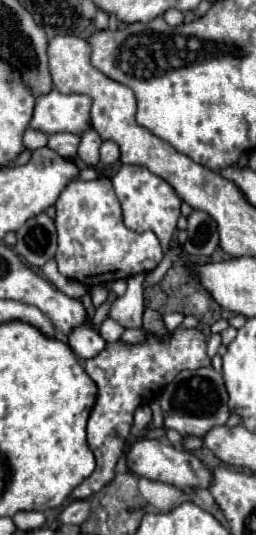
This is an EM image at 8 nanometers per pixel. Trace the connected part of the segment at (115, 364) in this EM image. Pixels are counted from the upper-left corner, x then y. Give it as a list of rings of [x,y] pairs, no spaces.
[[[144,309],[142,329],[148,335],[144,343],[136,343],[136,345],[122,343],[122,341],[108,343],[104,351],[100,351],[94,359],[88,359],[84,363],[84,371],[98,387],[96,403],[92,407],[88,427],[86,427],[88,445],[96,457],[96,469],[86,481],[82,481],[72,491],[74,499],[86,499],[98,493],[104,485],[112,481],[114,467],[124,453],[126,439],[132,427],[132,417],[138,405],[146,403],[148,397],[152,397],[164,385],[168,385],[180,371],[200,369],[210,365],[210,359],[206,355],[206,337],[200,329],[186,329],[180,325],[170,335],[168,329],[164,327],[162,315],[150,309]]]

